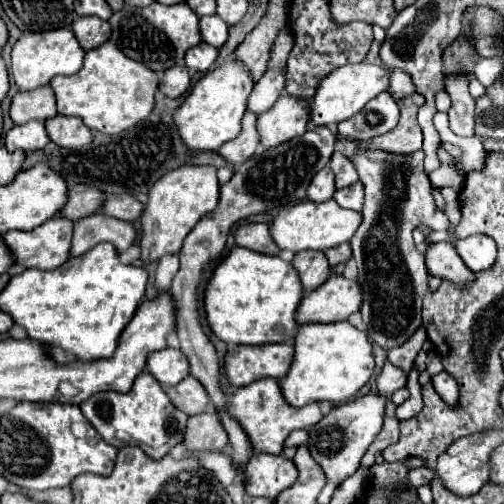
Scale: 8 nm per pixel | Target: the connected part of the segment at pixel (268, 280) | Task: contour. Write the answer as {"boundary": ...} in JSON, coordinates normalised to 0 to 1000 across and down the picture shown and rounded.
{"boundary":[[[464,490],[429,530],[409,569],[409,629],[421,661],[456,685],[528,685],[583,677],[587,617],[599,597],[599,558],[579,522],[552,506],[524,506]]]}

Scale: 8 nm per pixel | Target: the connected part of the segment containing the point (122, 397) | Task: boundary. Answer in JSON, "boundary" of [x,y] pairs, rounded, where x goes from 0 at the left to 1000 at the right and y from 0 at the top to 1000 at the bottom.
{"boundary":[[[294,736],[270,748],[266,768],[254,780],[190,780],[179,788],[179,796],[159,800],[159,812],[210,879],[234,891],[266,879],[302,911],[321,911],[345,883],[353,883],[365,871],[373,839],[373,823],[353,815],[337,800],[333,784],[321,776],[321,764],[313,764],[306,744],[298,744]]]}

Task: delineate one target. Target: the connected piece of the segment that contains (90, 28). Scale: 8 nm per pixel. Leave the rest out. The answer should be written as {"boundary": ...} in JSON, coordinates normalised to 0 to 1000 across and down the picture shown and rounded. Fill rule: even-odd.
{"boundary":[[[159,34],[143,46],[143,62],[167,101],[198,93],[218,73],[218,46],[198,34]]]}

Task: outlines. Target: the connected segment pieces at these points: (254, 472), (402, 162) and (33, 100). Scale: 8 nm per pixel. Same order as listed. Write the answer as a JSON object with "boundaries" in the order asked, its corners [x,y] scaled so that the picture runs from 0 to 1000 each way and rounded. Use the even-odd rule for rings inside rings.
{"boundaries":[[[[508,899],[488,923],[488,946],[488,982],[544,990],[587,954],[591,931],[567,903]]],[[[667,264],[667,276],[687,292],[687,308],[702,323],[726,379],[722,438],[694,474],[722,585],[714,613],[718,637],[730,649],[734,673],[762,696],[774,696],[806,681],[837,645],[837,589],[849,577],[849,534],[821,490],[817,458],[825,446],[837,446],[837,435],[889,438],[889,431],[861,403],[857,367],[837,331],[837,300],[813,304],[810,312],[734,296],[726,284],[702,272],[679,272],[675,264]]],[[[95,169],[32,185],[20,204],[20,232],[32,248],[44,248],[48,240],[91,240],[111,228],[111,196]]]]}

